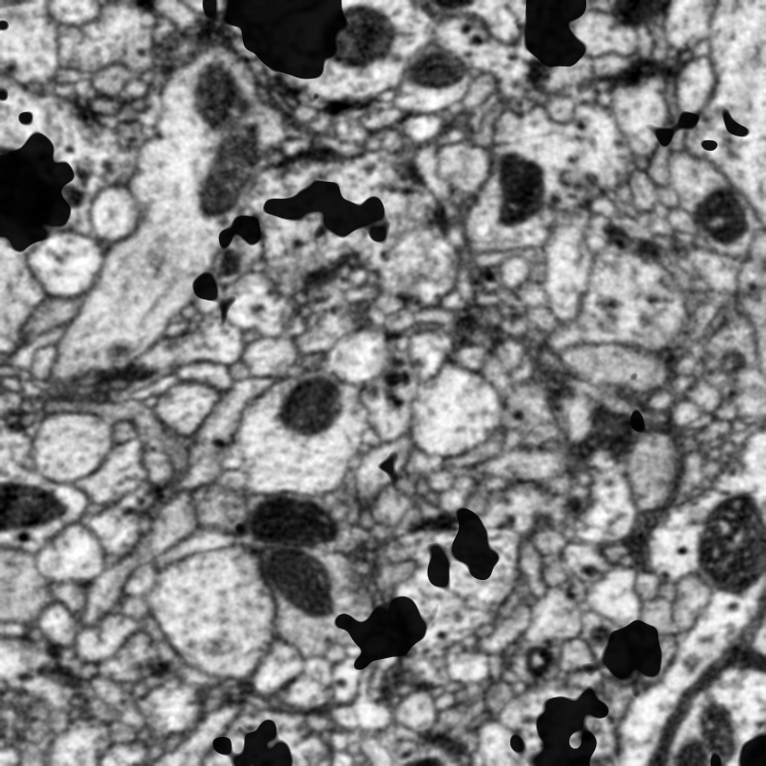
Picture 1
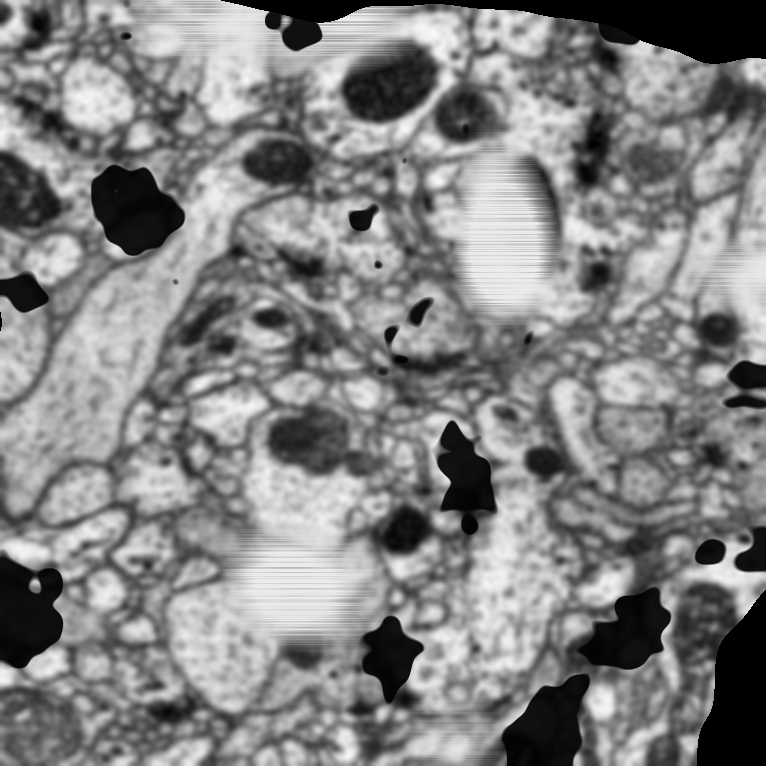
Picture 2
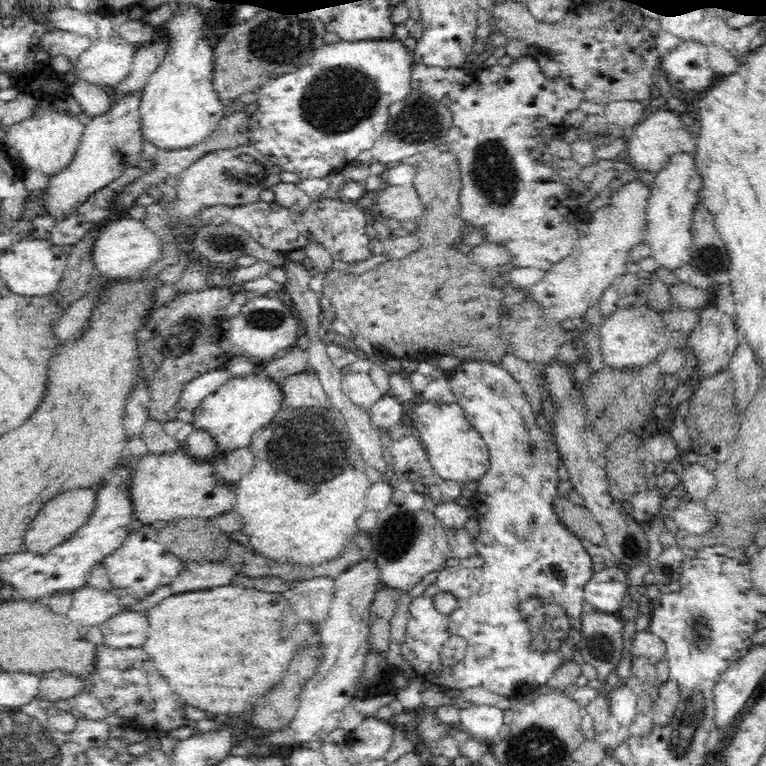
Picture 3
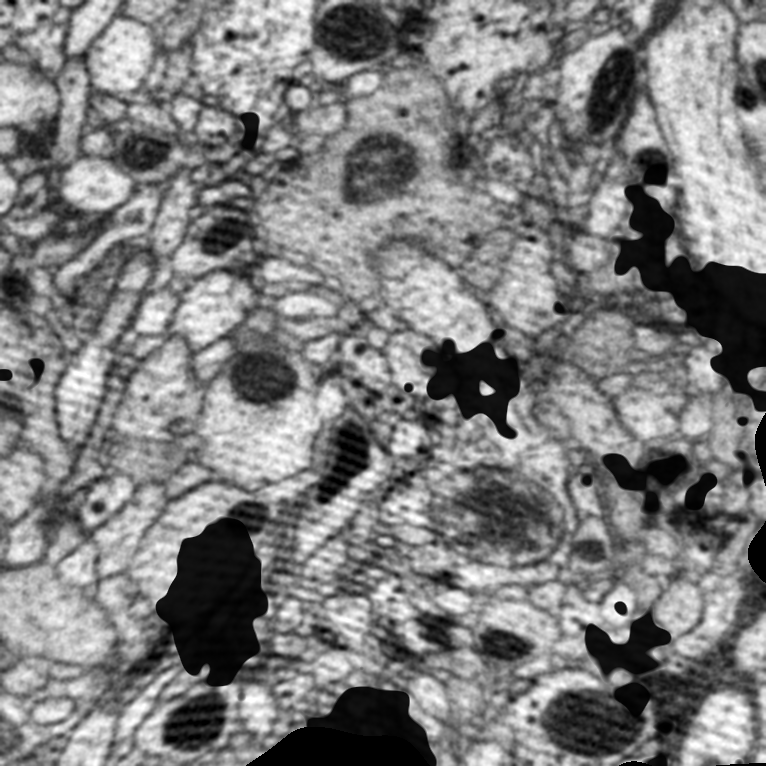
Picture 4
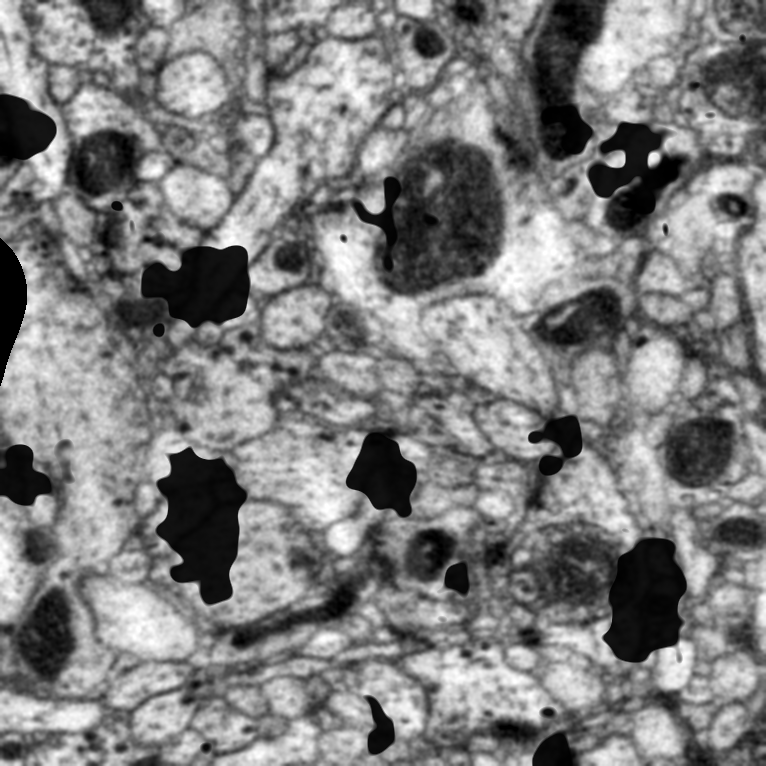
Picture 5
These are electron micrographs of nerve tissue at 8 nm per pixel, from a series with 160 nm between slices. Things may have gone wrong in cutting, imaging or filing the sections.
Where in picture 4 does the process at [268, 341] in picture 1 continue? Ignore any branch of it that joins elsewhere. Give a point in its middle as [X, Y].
[308, 330]

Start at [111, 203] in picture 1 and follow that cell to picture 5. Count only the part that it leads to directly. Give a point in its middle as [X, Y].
[200, 199]

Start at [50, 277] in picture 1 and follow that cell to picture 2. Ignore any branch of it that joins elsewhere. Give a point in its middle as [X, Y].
[53, 258]

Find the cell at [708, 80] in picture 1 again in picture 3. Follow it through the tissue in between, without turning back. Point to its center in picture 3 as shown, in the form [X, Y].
[675, 193]

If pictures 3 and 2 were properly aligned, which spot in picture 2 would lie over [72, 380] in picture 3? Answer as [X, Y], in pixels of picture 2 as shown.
[81, 368]

